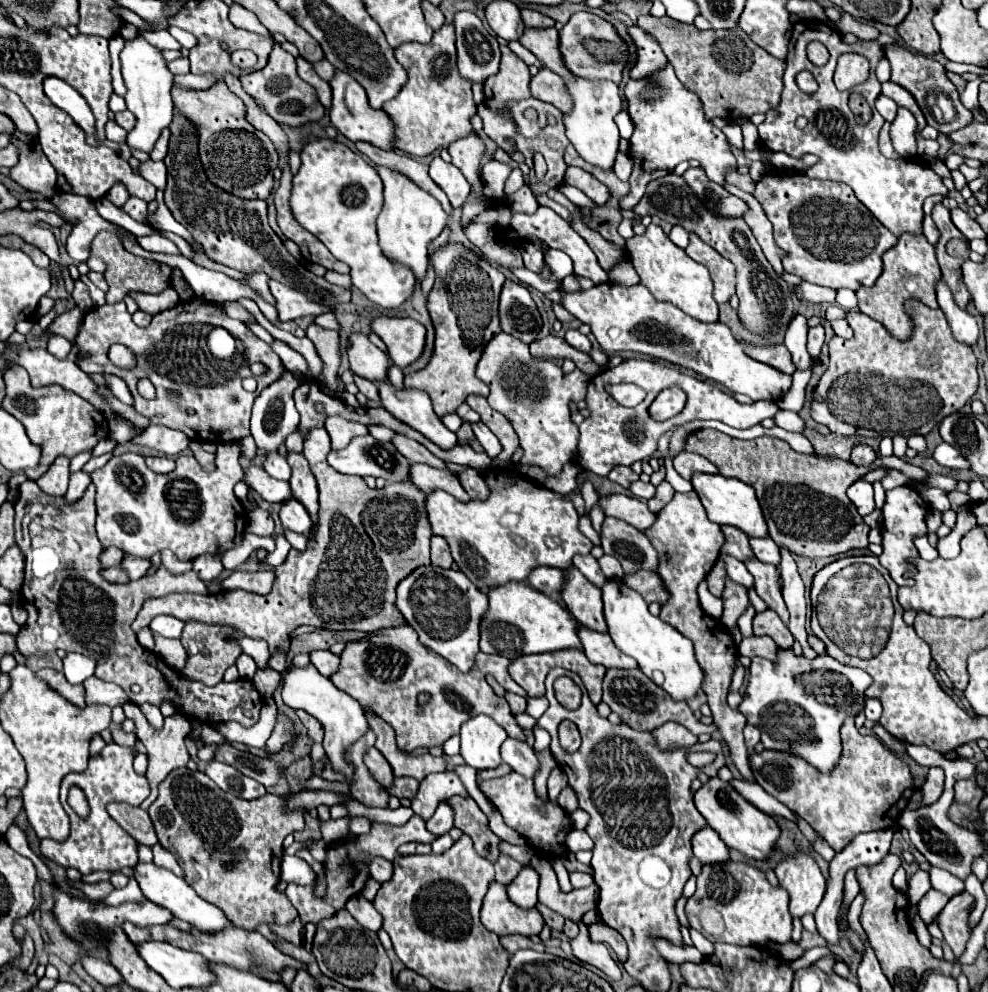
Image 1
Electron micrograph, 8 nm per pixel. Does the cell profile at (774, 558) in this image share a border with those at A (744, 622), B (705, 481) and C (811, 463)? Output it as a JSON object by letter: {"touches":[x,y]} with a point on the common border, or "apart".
{"A":"apart","B":{"touches":[758,538]},"C":{"touches":[774,541]}}

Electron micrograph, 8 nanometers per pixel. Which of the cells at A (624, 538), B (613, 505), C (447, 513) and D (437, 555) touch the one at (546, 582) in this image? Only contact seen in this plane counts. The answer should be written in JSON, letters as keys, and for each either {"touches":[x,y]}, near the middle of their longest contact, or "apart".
{"A":"apart","B":"apart","C":{"touches":[542,566]},"D":"apart"}

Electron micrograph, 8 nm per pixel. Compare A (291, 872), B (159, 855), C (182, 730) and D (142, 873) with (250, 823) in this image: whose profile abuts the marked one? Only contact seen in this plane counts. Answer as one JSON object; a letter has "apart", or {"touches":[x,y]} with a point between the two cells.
{"A":{"touches":[280,866]},"B":{"touches":[172,855]},"C":{"touches":[160,782]},"D":{"touches":[206,899]}}

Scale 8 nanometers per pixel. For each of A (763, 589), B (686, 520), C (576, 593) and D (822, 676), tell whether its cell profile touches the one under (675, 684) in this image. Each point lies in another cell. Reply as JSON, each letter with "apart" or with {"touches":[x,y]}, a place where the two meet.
{"A":"apart","B":{"touches":[693,647]},"C":{"touches":[603,610]},"D":"apart"}

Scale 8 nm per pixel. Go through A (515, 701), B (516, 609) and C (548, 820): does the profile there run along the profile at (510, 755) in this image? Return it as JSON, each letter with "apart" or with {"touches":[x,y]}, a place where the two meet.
{"A":"apart","B":"apart","C":{"touches":[522,775]}}

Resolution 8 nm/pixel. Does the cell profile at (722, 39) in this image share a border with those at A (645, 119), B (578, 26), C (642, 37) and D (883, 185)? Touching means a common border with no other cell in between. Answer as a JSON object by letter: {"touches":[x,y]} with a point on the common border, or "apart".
{"A":{"touches":[690,91]},"B":"apart","C":{"touches":[656,39]},"D":{"touches":[782,88]}}

